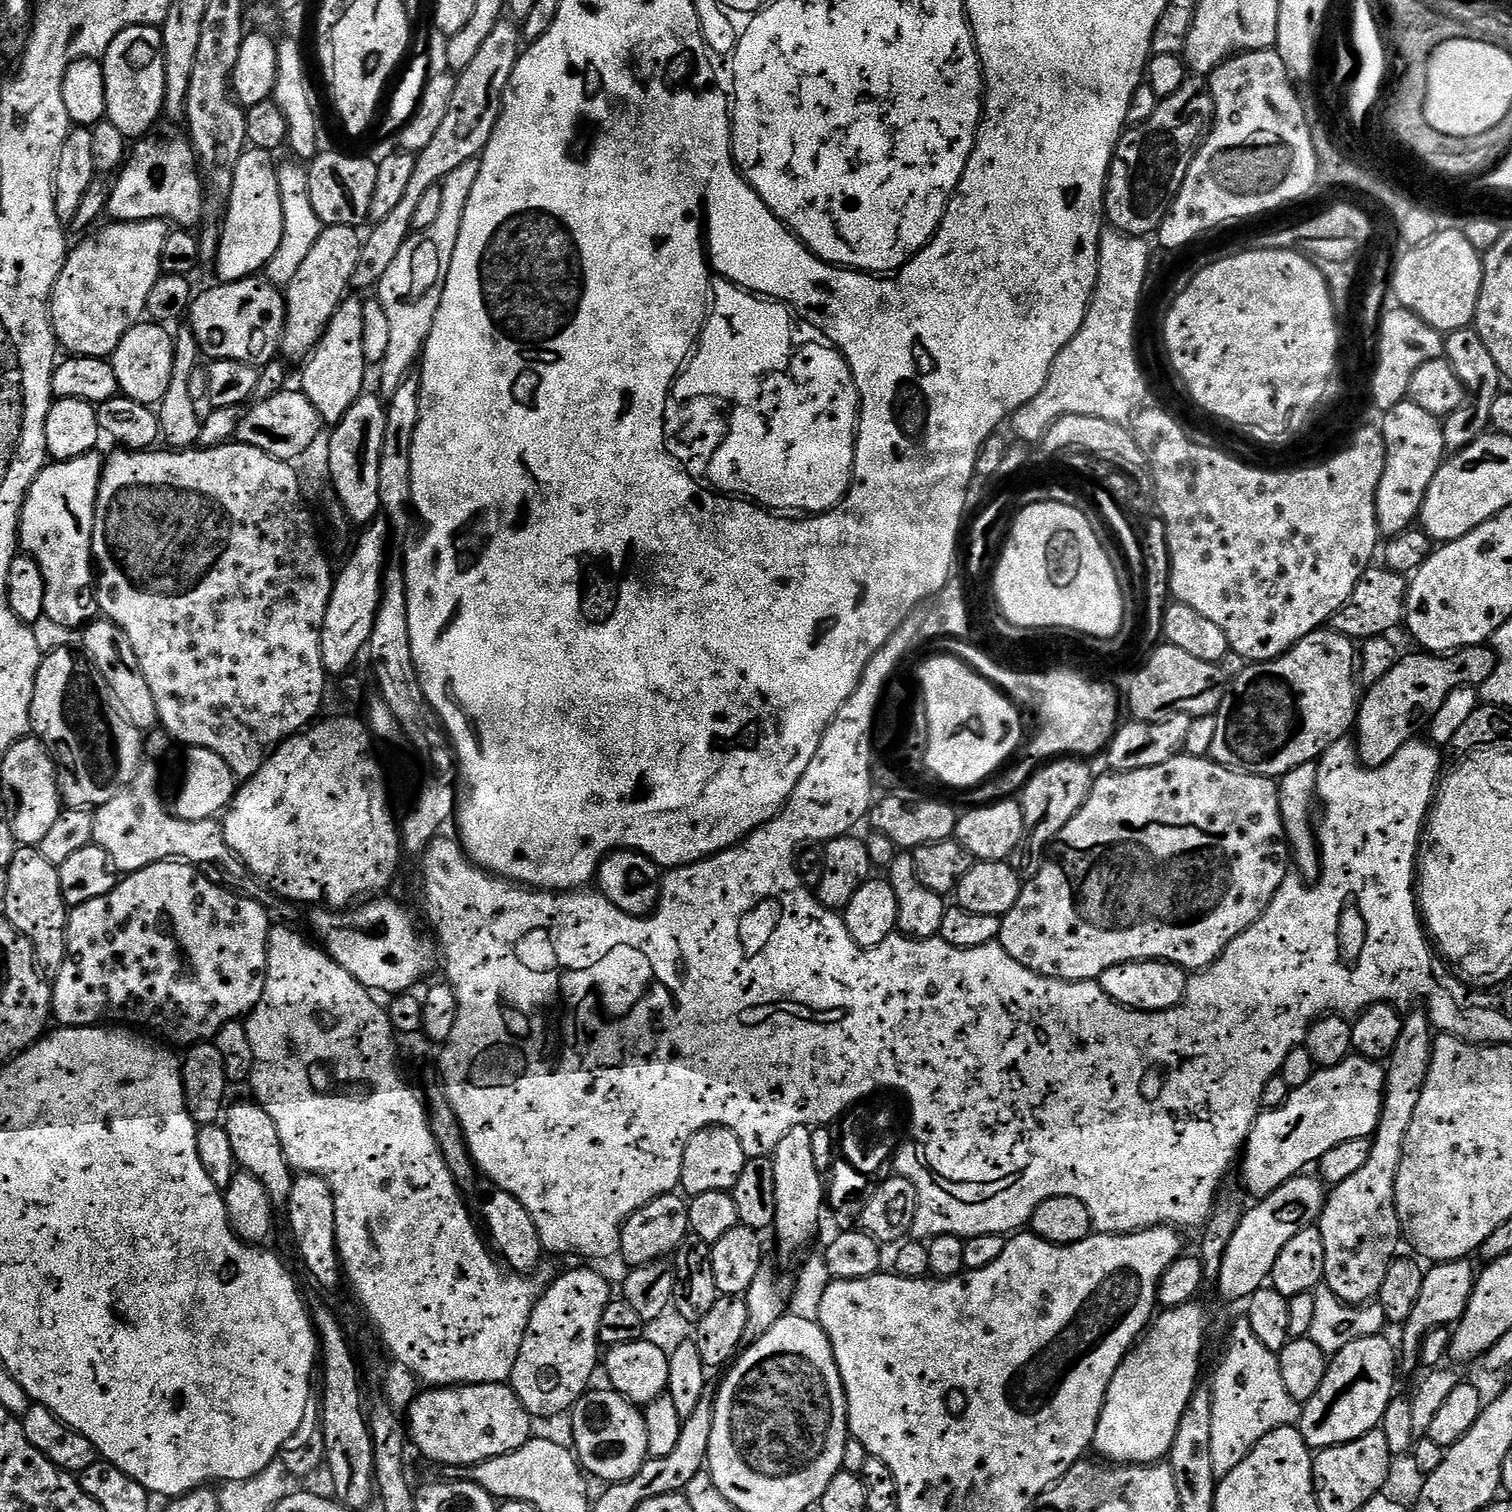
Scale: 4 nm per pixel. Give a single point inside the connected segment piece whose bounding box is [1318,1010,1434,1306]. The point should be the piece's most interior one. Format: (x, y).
(1360, 1228)

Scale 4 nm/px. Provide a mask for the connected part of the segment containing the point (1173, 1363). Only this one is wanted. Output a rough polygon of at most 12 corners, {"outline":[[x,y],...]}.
{"outline":[[1200,1302],[1155,1317],[1106,1390],[1094,1441],[1163,1461],[1201,1383]]}

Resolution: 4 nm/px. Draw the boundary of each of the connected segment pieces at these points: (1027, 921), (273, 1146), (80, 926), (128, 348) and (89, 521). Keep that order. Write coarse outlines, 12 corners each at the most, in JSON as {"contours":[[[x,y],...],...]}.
{"contours":[[[1095,777],[1001,919],[1031,972],[1195,974],[1290,874],[1277,781]],[[255,1099],[222,1117],[243,1171],[273,1205],[287,1205],[294,1173],[278,1126]],[[163,860],[69,911],[65,1028],[211,1041],[268,912]],[[133,326],[110,357],[125,396],[159,405],[174,374],[174,336]],[[93,450],[28,487],[19,547],[46,582],[44,615],[94,616]]]}

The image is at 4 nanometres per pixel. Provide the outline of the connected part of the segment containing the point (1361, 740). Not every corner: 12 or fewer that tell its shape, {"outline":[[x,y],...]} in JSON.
{"outline":[[1491,647],[1397,659],[1358,704],[1354,743],[1380,768],[1456,688],[1496,674]]}

